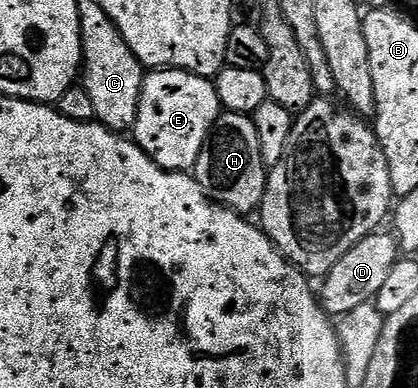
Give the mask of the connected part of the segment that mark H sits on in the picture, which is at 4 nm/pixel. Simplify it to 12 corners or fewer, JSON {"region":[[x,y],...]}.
{"region":[[220,113],[193,171],[226,210],[251,216],[269,167],[254,117]]}

